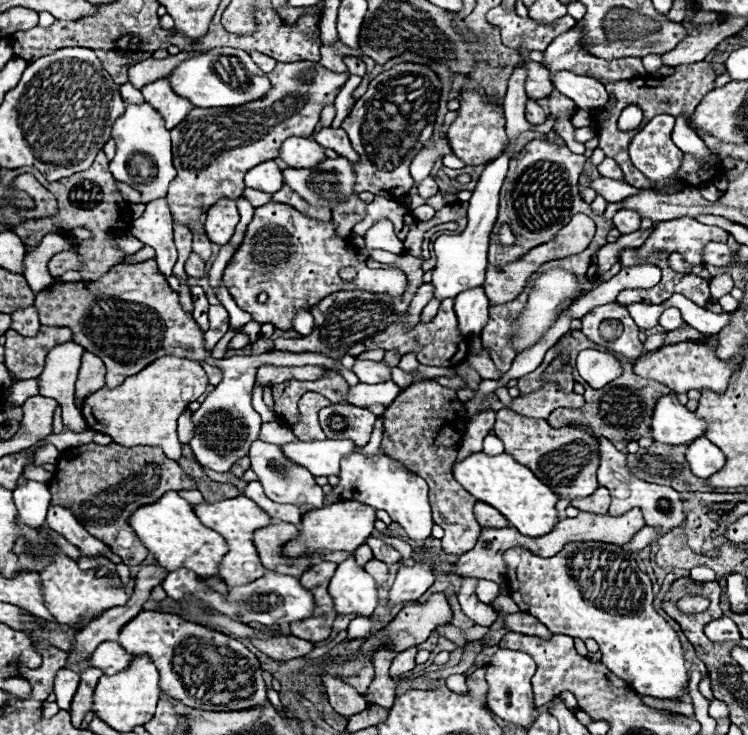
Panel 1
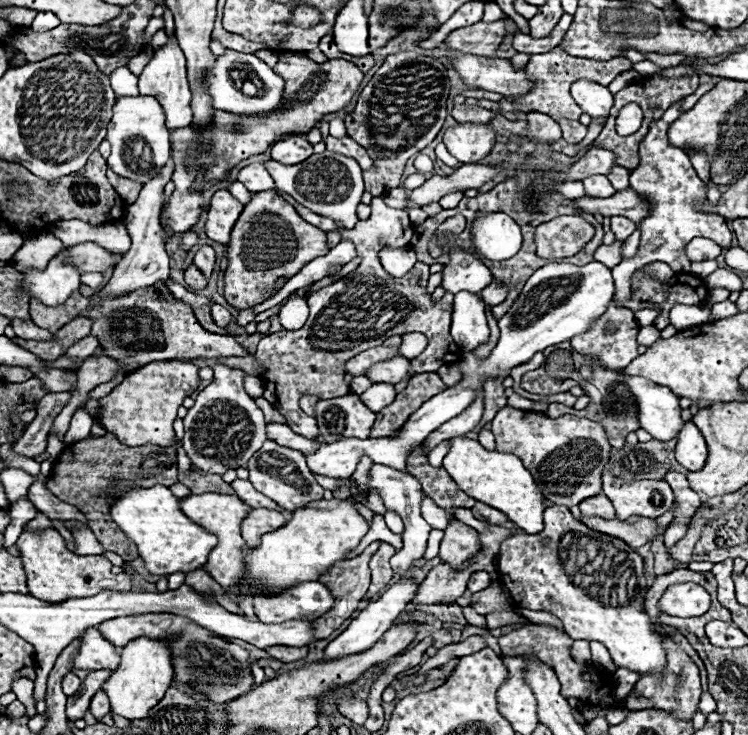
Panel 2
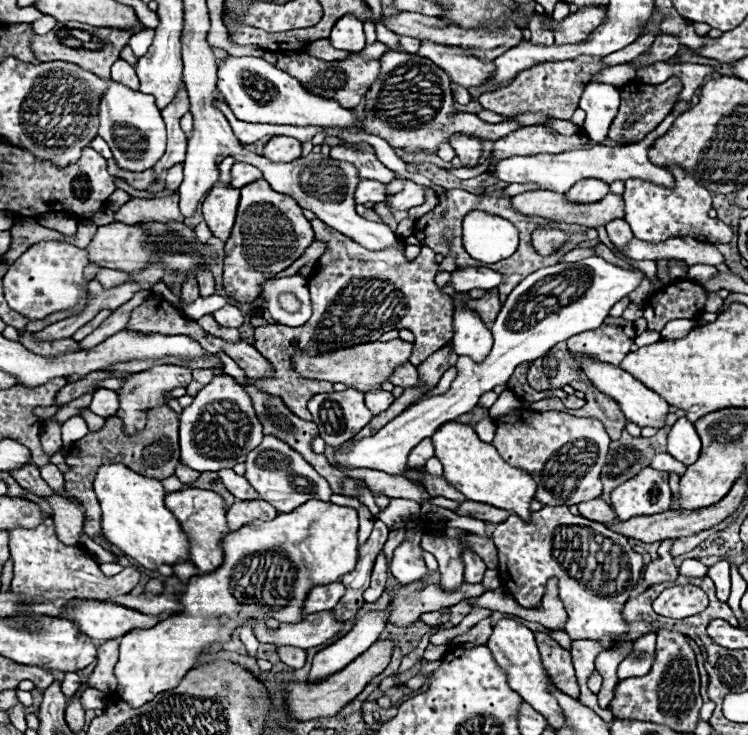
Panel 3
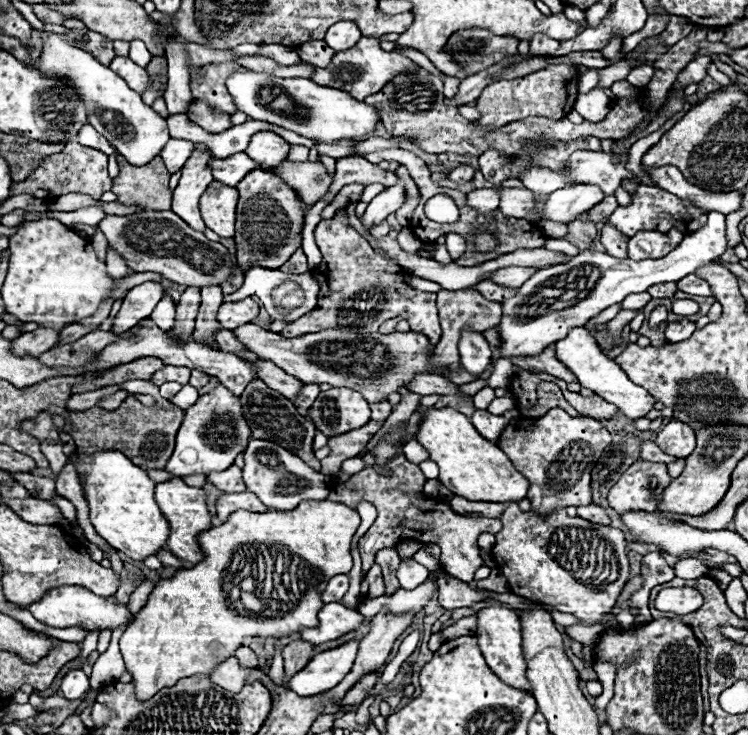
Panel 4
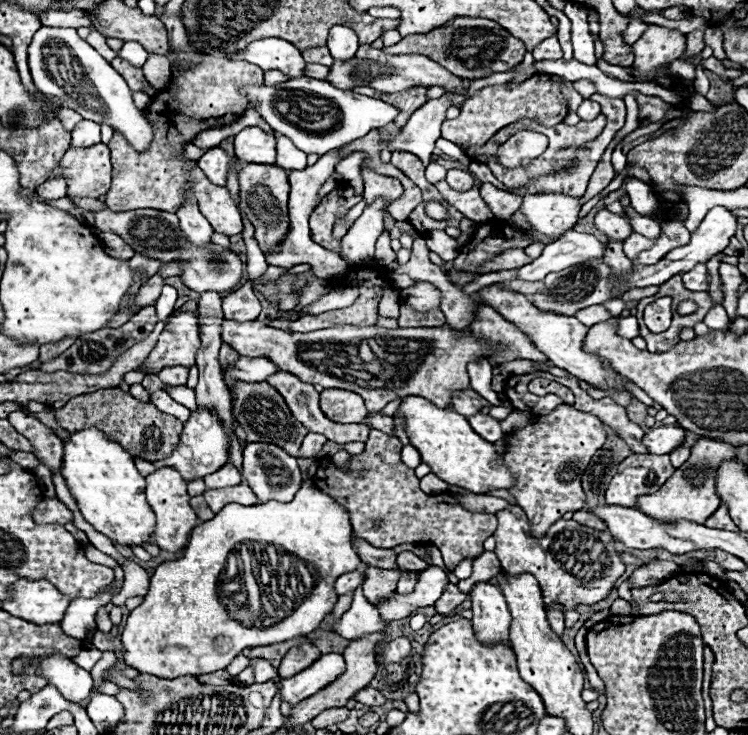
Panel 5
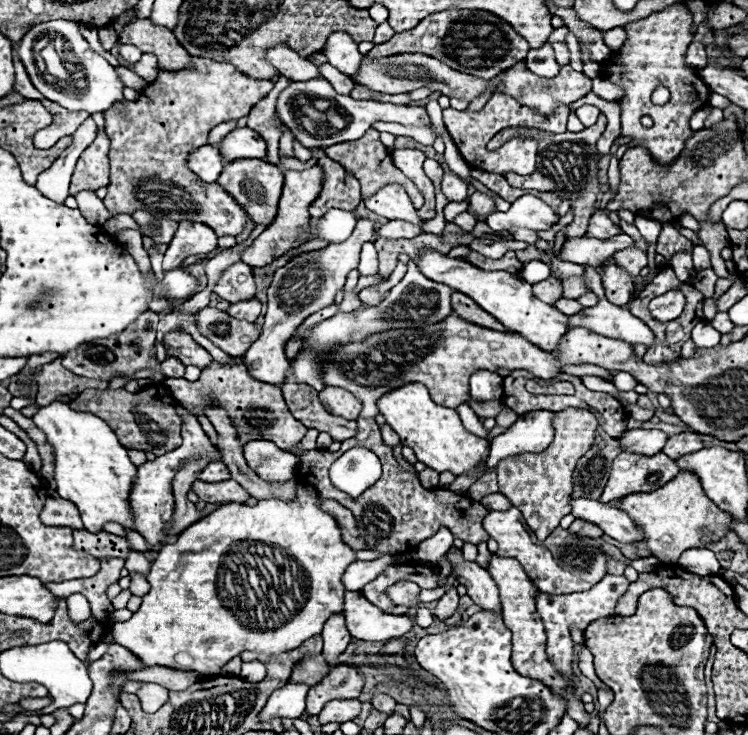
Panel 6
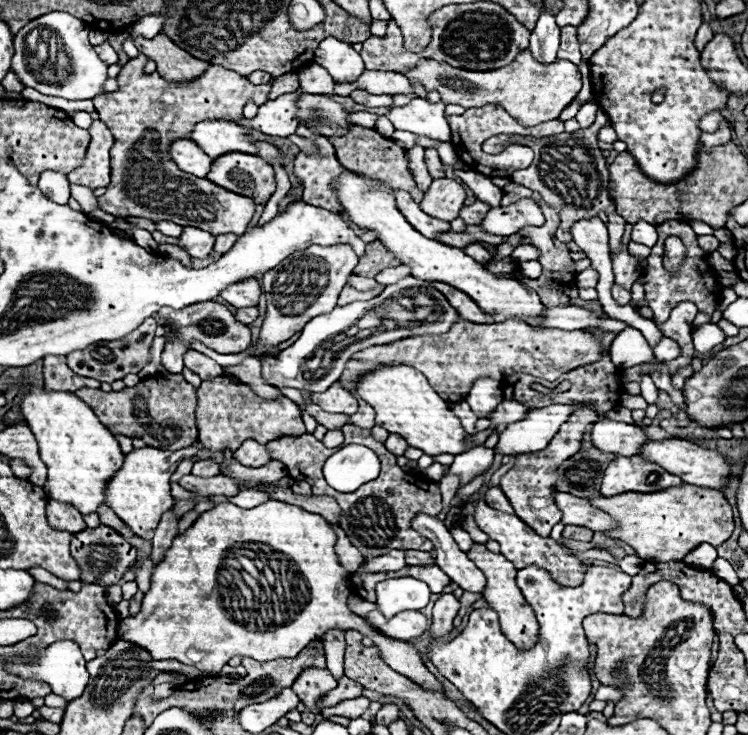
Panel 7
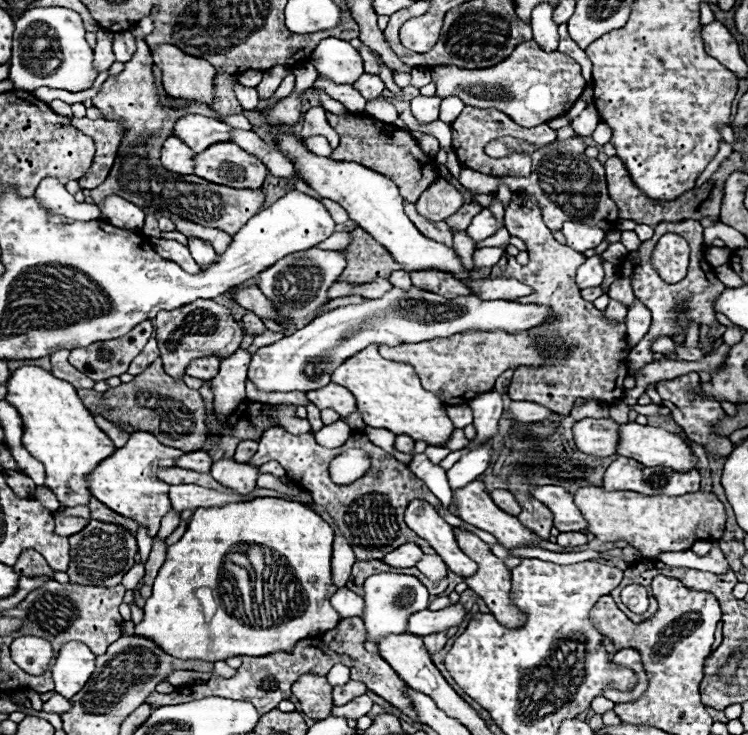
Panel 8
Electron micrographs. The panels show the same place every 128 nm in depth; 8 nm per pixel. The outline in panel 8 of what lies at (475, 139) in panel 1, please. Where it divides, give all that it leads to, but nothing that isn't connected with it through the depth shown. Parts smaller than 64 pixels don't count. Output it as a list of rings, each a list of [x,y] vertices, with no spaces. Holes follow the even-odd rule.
[[[438,178],[428,190],[422,192],[422,196],[414,206],[418,214],[422,214],[424,218],[430,218],[432,222],[440,222],[462,206],[462,194],[450,182]]]

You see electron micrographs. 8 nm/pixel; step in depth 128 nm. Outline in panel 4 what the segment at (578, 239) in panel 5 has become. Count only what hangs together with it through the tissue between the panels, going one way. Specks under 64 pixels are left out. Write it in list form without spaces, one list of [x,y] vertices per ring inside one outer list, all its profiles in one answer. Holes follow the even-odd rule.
[[[510,266],[510,268],[502,268],[494,274],[488,276],[488,280],[494,280],[496,284],[508,286],[508,288],[518,288],[522,286],[522,282],[526,282],[526,278],[530,278],[530,274],[536,274],[540,268],[520,268],[520,266]]]

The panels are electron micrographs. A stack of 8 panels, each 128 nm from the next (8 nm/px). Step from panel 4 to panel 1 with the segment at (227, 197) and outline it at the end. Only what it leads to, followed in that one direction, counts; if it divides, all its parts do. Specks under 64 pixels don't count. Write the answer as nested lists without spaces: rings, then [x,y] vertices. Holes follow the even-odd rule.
[[[222,198],[218,204],[208,208],[206,216],[208,216],[204,224],[206,236],[210,238],[210,242],[224,246],[232,238],[234,228],[240,220],[240,214],[236,210],[236,200]]]

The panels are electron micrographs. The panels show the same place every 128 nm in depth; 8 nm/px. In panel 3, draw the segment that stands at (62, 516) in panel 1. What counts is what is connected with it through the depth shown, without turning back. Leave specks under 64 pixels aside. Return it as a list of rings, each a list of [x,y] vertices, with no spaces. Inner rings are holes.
[[[24,464],[24,466],[20,466],[20,468],[14,468],[14,470],[10,470],[10,474],[16,478],[16,482],[18,482],[22,488],[30,490],[30,492],[36,494],[36,496],[48,496],[48,494],[54,492],[54,490],[40,478],[40,468],[34,466],[34,464]]]

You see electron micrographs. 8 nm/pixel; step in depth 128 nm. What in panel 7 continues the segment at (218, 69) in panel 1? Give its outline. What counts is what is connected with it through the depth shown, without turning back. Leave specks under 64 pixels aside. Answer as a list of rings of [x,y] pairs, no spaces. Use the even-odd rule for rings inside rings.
[[[302,94],[298,100],[298,118],[300,124],[310,126],[314,132],[332,136],[332,134],[344,134],[350,126],[346,120],[348,112],[342,104],[334,102],[330,96],[322,94]],[[414,98],[406,106],[394,106],[388,112],[390,122],[396,130],[422,134],[440,142],[450,142],[450,126],[444,116],[442,102],[428,102],[424,98]]]

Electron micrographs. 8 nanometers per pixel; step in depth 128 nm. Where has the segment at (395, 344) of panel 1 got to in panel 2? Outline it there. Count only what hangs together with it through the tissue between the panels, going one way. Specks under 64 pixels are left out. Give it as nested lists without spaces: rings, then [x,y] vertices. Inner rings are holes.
[[[374,198],[372,204],[372,216],[368,220],[360,220],[356,224],[354,230],[340,230],[342,240],[350,240],[360,256],[360,266],[356,270],[352,270],[348,276],[312,292],[308,296],[308,306],[310,306],[310,318],[306,320],[306,324],[300,330],[280,330],[280,332],[272,332],[266,334],[260,344],[258,350],[254,354],[254,358],[262,364],[264,372],[262,372],[262,384],[264,384],[264,398],[268,402],[272,402],[292,424],[290,426],[296,434],[306,436],[306,438],[316,438],[319,434],[317,421],[315,418],[307,416],[300,410],[298,400],[302,398],[302,394],[318,394],[320,398],[336,398],[336,396],[344,396],[346,392],[350,392],[350,388],[344,384],[344,374],[342,374],[342,364],[352,358],[354,354],[380,346],[386,338],[398,334],[408,334],[408,332],[422,332],[428,338],[428,346],[422,354],[418,354],[412,360],[412,368],[414,372],[436,372],[440,366],[448,364],[448,362],[456,362],[460,358],[452,358],[452,336],[450,336],[450,316],[452,316],[452,294],[446,292],[438,302],[432,302],[430,296],[424,294],[424,282],[430,276],[428,264],[420,262],[416,264],[406,276],[402,278],[394,278],[390,276],[382,264],[380,264],[380,250],[396,250],[396,248],[404,248],[410,244],[410,230],[412,224],[408,220],[408,212],[406,210],[396,210],[396,208],[388,208],[384,204],[382,198]]]

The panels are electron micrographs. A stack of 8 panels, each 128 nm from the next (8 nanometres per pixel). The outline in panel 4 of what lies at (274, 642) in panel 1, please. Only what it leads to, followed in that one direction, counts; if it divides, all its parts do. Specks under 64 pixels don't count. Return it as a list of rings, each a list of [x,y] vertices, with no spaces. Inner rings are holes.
[[[296,640],[296,642],[290,642],[282,650],[282,656],[284,656],[284,672],[286,672],[286,676],[294,676],[296,672],[300,672],[312,660],[314,652],[312,652],[312,646],[308,642]]]

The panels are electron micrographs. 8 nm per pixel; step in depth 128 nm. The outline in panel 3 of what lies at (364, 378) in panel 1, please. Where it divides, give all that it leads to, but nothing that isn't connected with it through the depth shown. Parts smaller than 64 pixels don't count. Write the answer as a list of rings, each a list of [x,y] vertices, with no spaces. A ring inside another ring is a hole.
[[[404,364],[400,368],[394,370],[394,374],[390,376],[390,382],[394,386],[402,386],[402,388],[410,388],[410,386],[420,386],[420,376],[416,366],[412,364]]]

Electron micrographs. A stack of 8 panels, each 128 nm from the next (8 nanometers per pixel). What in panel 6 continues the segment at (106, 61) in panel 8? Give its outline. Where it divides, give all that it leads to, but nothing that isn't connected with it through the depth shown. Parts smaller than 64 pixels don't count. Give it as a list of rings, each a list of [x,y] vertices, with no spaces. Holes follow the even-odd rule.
[[[80,25],[80,32],[86,38],[90,47],[95,51],[98,52],[101,56],[104,56],[112,66],[118,66],[118,60],[116,60],[116,56],[114,54],[110,54],[108,50],[104,50],[102,45],[99,42],[98,38],[98,29],[97,28],[88,28],[85,25]]]

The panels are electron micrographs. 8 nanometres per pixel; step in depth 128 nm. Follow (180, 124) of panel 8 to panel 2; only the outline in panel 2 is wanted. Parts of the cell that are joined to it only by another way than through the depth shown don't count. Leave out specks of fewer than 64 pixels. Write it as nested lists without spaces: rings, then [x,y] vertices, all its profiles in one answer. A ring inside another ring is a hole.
[[[288,136],[284,140],[278,140],[272,148],[272,160],[282,164],[300,164],[308,156],[312,156],[312,144],[302,136]]]

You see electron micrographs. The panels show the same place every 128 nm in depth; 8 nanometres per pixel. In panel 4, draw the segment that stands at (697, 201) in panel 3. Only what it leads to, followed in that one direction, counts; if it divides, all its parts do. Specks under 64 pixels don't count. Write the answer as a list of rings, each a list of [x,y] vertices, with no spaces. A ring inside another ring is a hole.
[[[640,184],[636,194],[632,196],[632,204],[630,206],[618,206],[610,216],[608,216],[608,224],[612,224],[616,230],[622,230],[622,234],[626,236],[634,236],[638,230],[660,230],[660,232],[668,232],[670,228],[676,228],[684,234],[696,232],[698,226],[702,226],[706,222],[706,212],[696,208],[694,204],[690,204],[688,200],[680,200],[674,194],[660,190],[660,188],[652,188],[652,186],[644,186]]]

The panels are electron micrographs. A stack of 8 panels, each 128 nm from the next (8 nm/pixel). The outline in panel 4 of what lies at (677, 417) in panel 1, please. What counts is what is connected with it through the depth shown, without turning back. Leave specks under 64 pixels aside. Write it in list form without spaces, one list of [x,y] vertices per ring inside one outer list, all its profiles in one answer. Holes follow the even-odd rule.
[[[586,326],[570,328],[566,338],[554,342],[554,348],[556,348],[556,358],[562,360],[562,364],[578,378],[578,382],[584,388],[594,390],[606,402],[616,404],[618,410],[624,412],[628,418],[644,418],[652,410],[656,400],[642,386],[630,382],[630,378],[620,370],[618,364],[614,364],[614,360],[610,360],[606,354],[602,354],[600,346],[594,342],[594,338],[590,338],[590,332]]]

